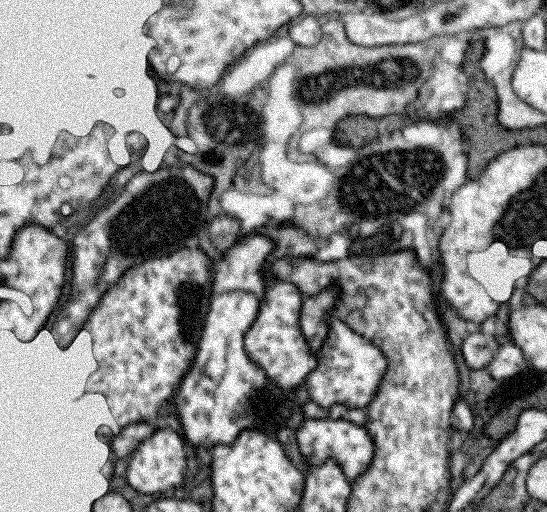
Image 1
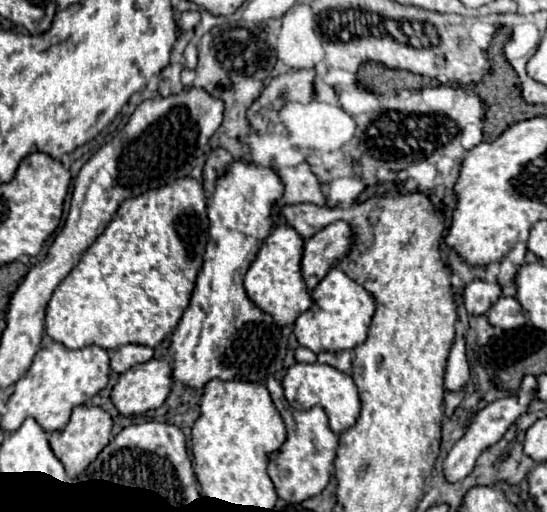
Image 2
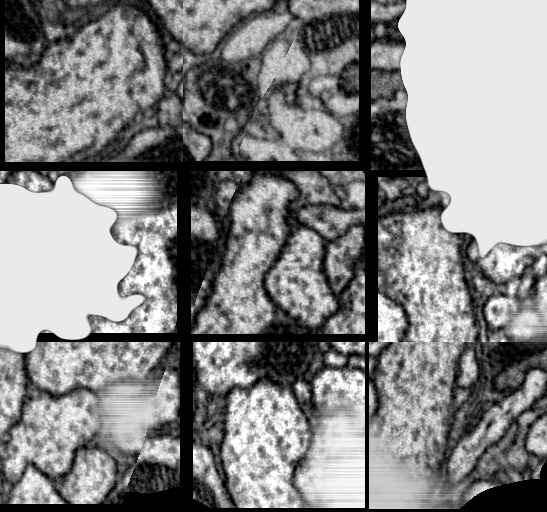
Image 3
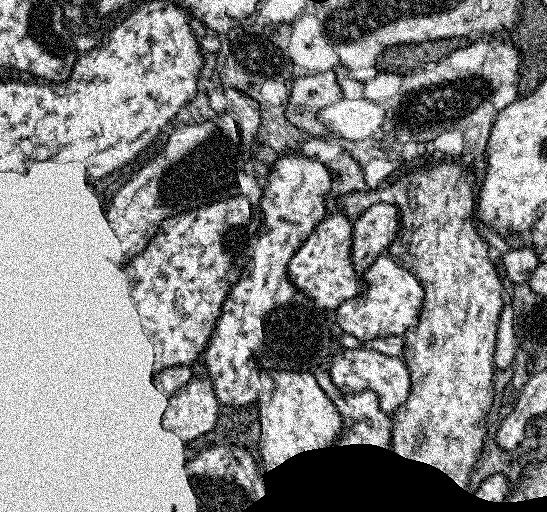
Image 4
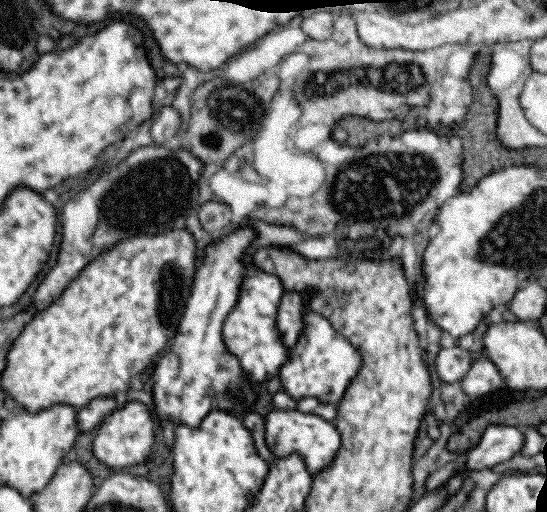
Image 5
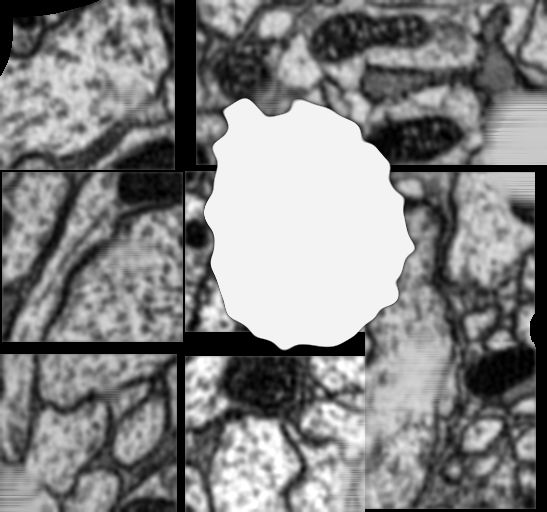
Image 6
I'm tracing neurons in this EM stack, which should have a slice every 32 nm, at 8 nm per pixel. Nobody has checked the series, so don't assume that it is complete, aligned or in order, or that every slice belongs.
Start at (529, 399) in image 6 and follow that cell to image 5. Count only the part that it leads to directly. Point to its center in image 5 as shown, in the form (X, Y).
(532, 442)

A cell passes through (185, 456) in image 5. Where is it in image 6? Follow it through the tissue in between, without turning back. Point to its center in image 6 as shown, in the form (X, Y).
(255, 462)

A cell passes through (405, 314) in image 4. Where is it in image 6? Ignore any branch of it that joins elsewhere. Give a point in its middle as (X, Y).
(352, 365)

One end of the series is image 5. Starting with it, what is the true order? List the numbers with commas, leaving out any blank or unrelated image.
5, 1, 3, 2, 4, 6

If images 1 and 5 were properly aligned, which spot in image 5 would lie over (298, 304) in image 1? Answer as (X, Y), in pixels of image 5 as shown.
(281, 295)

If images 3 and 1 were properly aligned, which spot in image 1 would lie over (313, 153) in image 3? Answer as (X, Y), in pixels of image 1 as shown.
(309, 204)

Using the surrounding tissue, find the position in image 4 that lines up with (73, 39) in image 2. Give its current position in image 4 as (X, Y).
(94, 83)

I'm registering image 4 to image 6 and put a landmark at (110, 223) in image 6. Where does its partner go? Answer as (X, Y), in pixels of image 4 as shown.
(149, 227)

